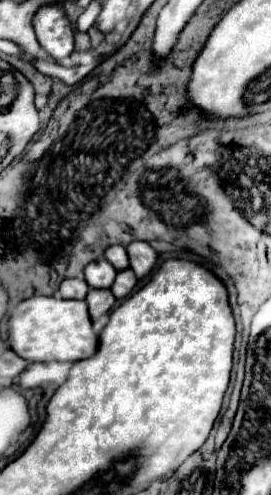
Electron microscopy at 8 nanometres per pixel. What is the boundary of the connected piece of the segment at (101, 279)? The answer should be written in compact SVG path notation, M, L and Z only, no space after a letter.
M100 258L100 260L90 262L84 268L84 274L90 288L110 288L116 278L116 268L108 260Z

